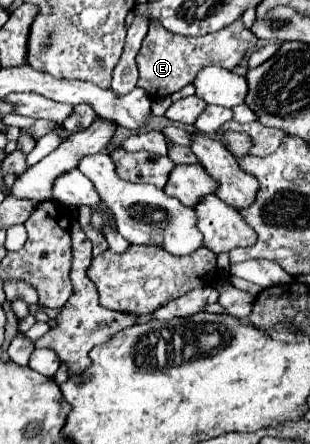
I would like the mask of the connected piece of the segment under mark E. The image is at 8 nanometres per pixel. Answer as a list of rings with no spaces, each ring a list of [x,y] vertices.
[[[151,19],[149,33],[143,39],[141,51],[137,53],[137,67],[139,67],[139,87],[145,89],[149,97],[167,97],[175,91],[183,89],[185,85],[193,83],[199,69],[207,65],[219,65],[223,69],[233,69],[239,65],[243,55],[255,47],[257,37],[249,29],[245,29],[243,21],[237,19],[233,25],[227,25],[225,29],[219,29],[209,35],[201,37],[185,37],[167,31],[157,19]]]

